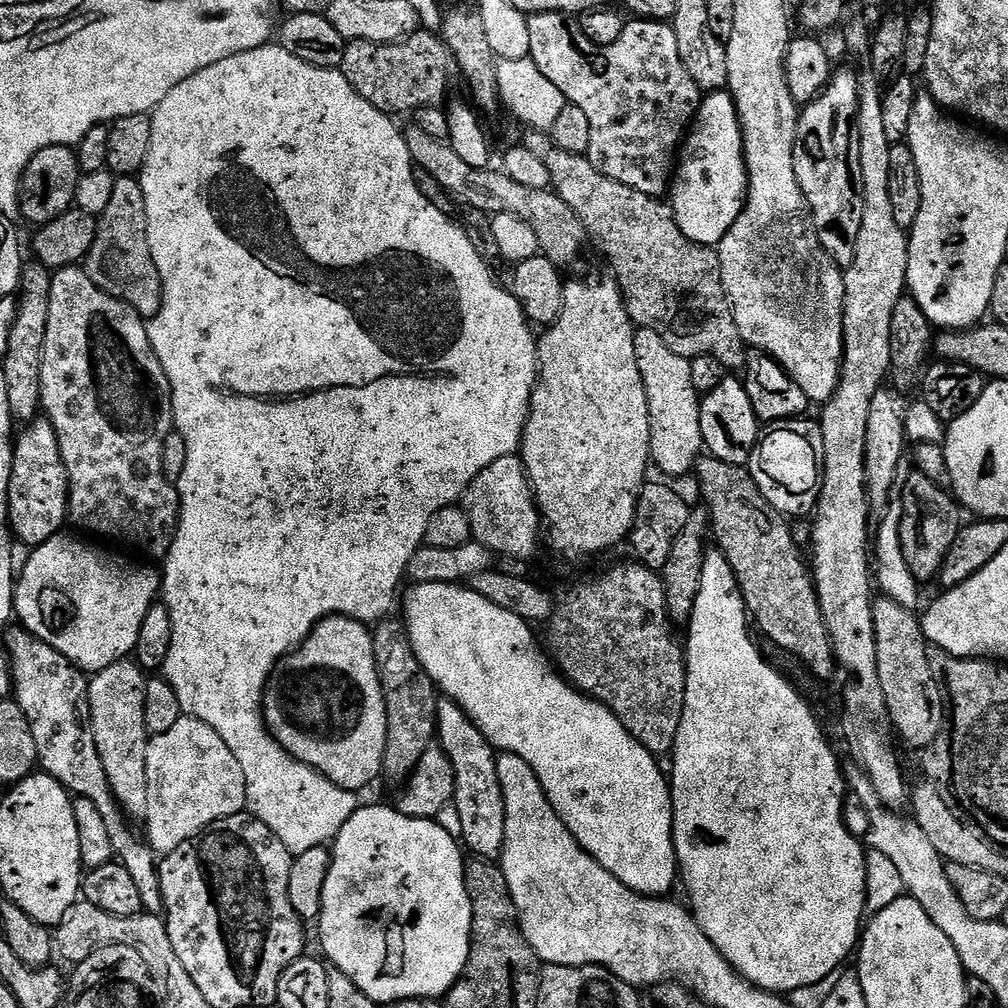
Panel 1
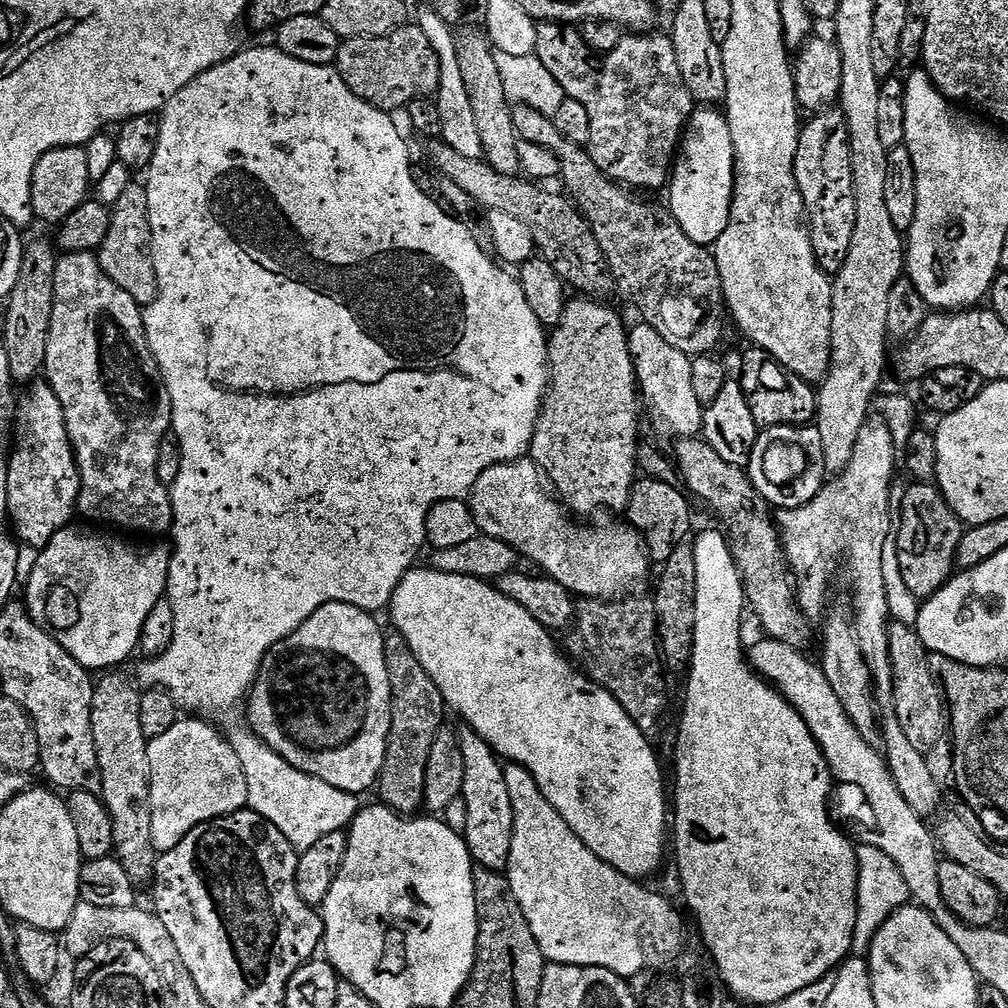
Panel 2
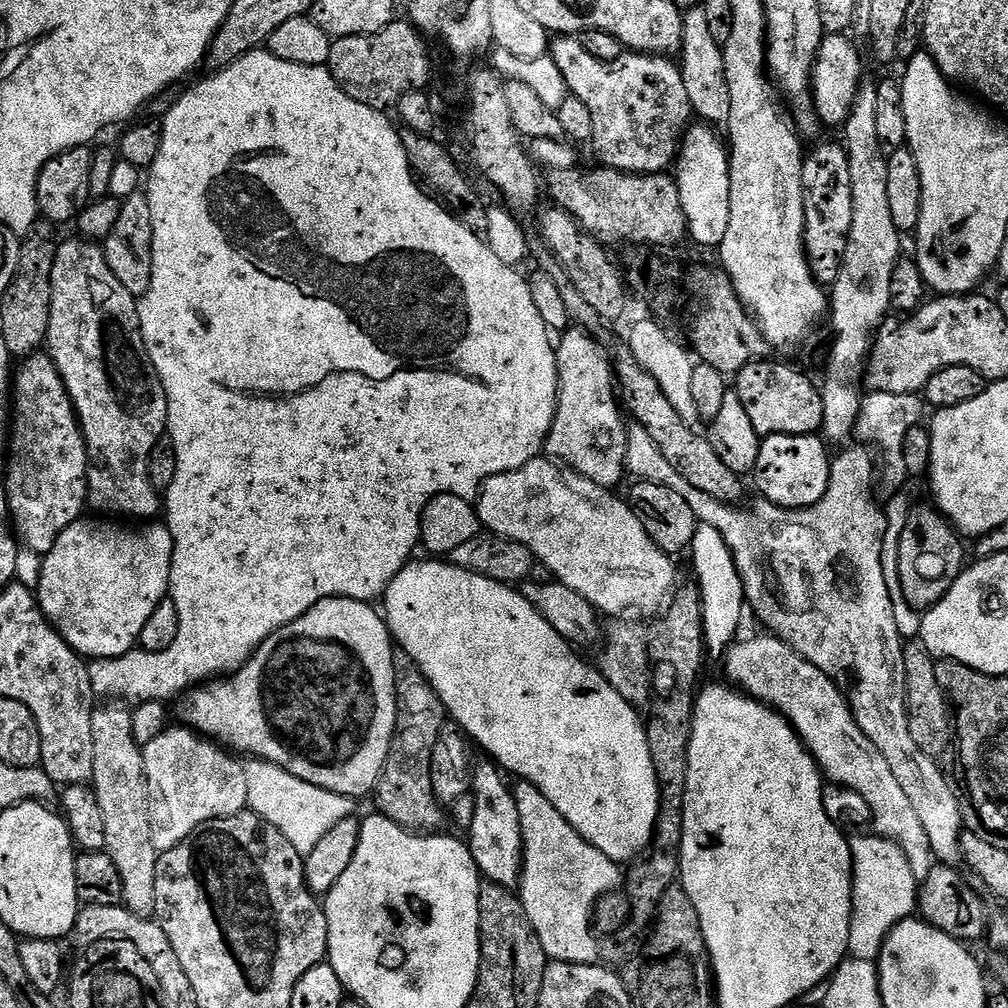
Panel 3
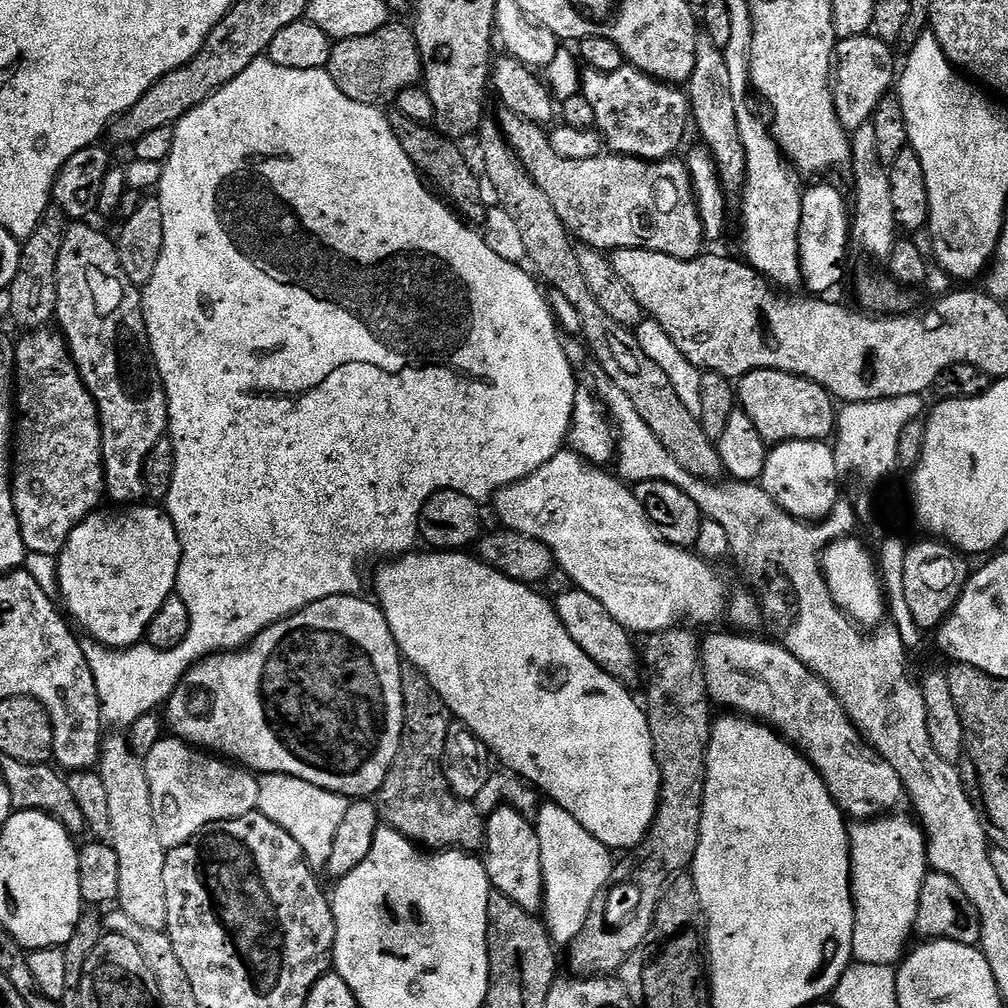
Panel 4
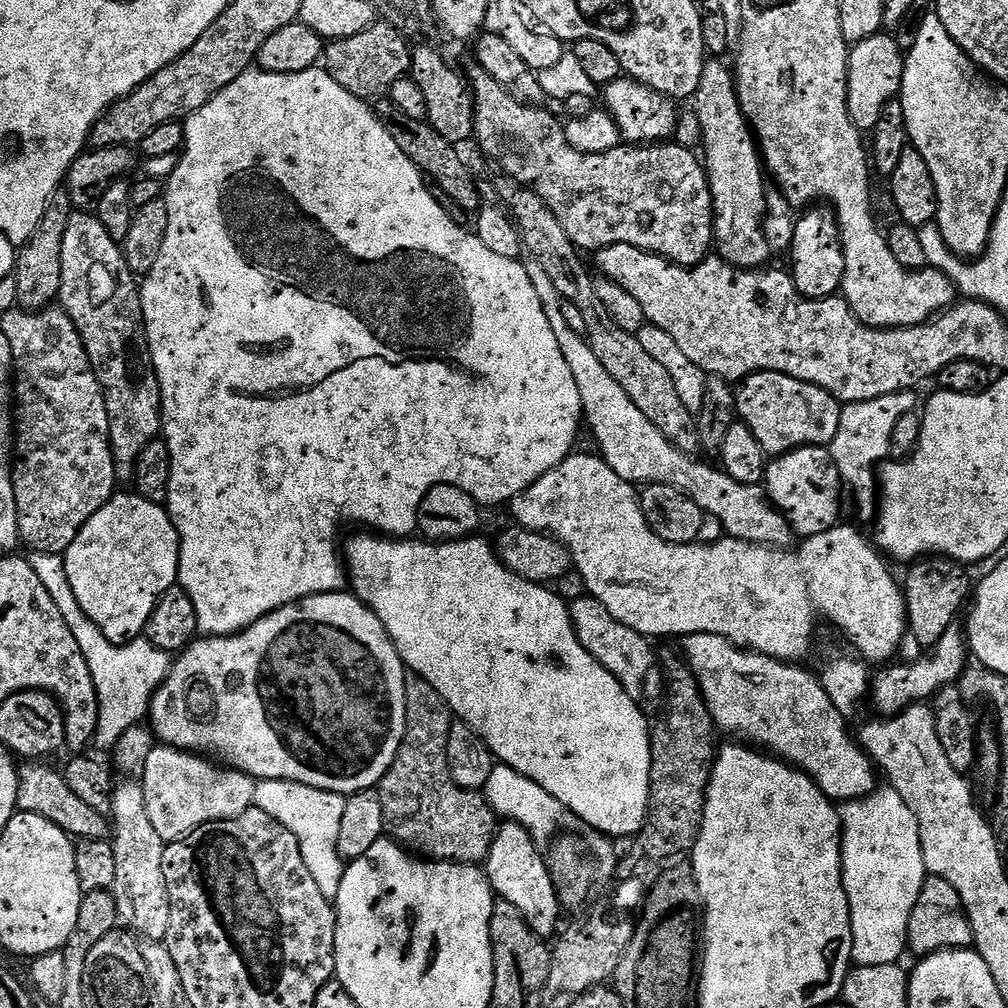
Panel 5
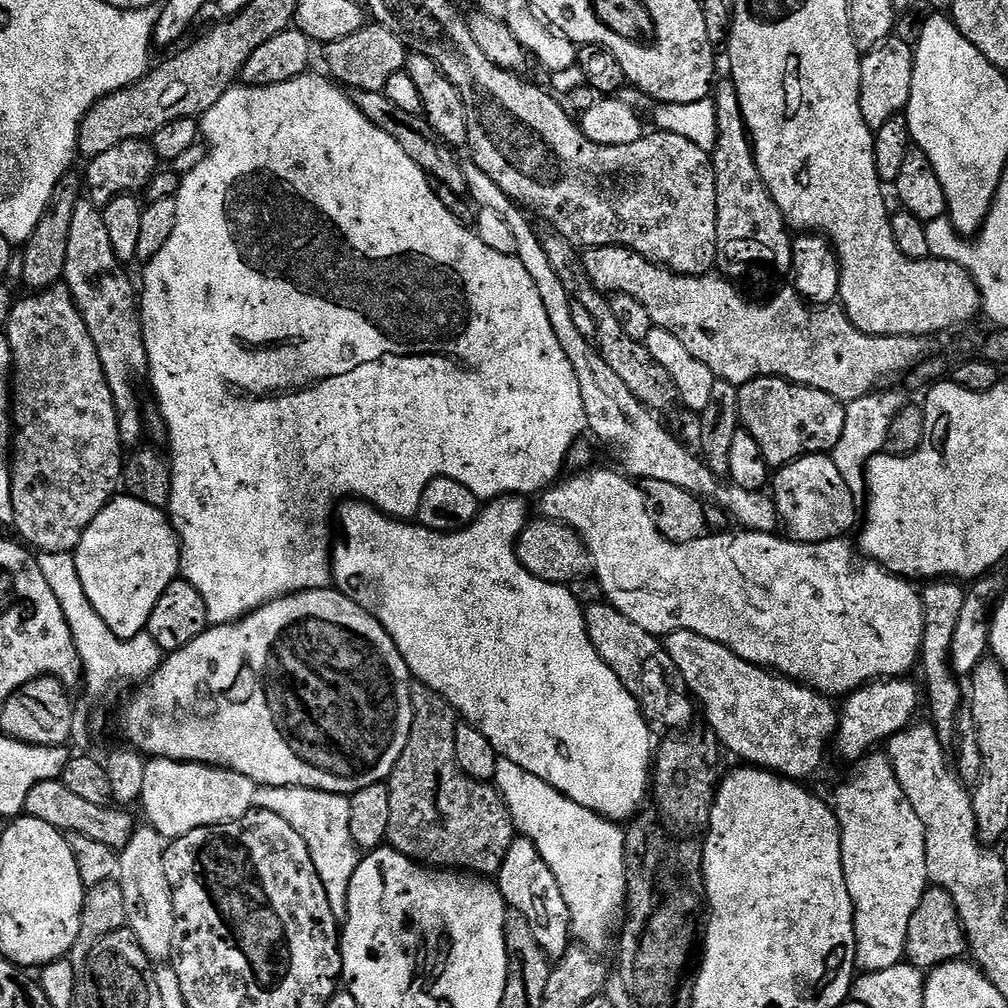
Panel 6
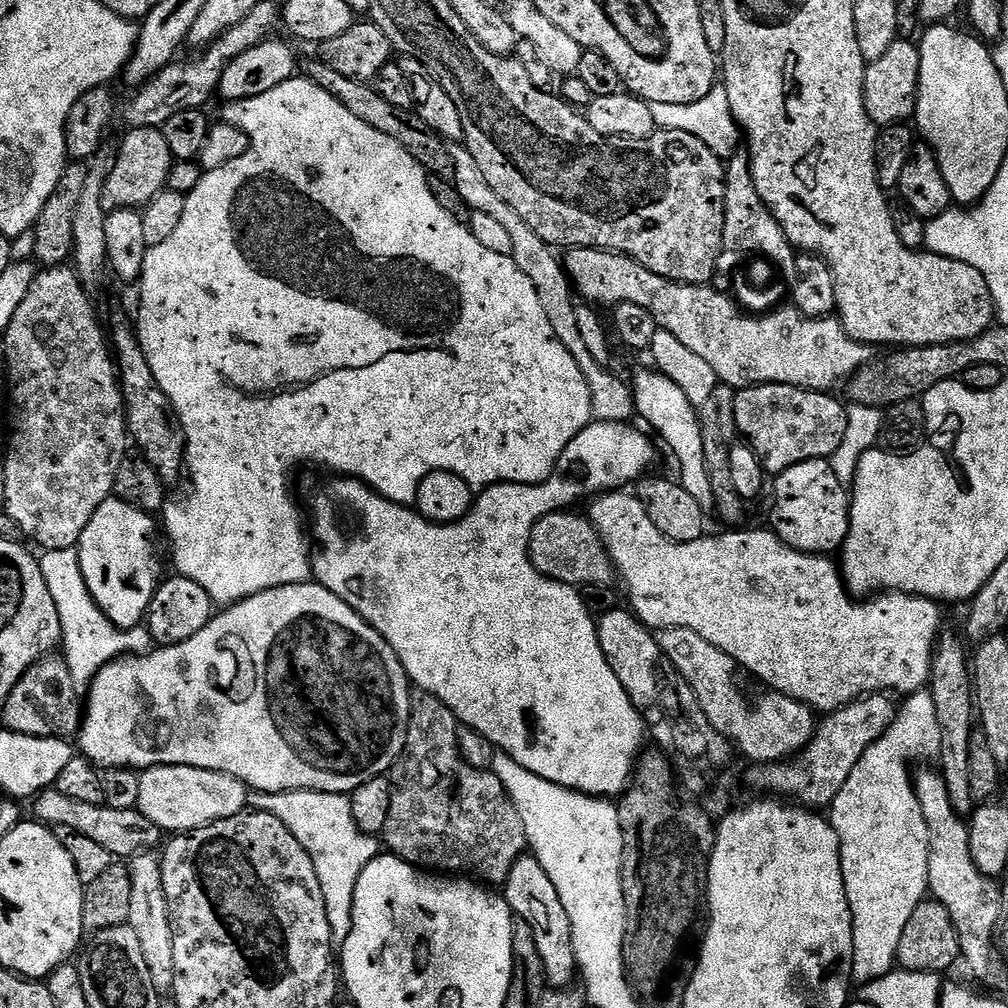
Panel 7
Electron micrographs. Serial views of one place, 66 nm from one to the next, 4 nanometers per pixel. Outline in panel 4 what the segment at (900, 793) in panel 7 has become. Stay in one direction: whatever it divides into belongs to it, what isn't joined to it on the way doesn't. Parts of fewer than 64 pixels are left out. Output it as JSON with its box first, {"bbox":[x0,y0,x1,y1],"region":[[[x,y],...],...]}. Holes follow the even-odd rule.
{"bbox":[852,814,928,965],"region":[[[884,814],[881,820],[869,824],[852,824],[852,901],[856,907],[856,929],[852,943],[853,957],[862,964],[895,965],[909,947],[908,935],[913,935],[918,914],[918,898],[922,894],[922,882],[928,876],[928,845],[921,825],[915,819],[907,820],[900,814]]]}

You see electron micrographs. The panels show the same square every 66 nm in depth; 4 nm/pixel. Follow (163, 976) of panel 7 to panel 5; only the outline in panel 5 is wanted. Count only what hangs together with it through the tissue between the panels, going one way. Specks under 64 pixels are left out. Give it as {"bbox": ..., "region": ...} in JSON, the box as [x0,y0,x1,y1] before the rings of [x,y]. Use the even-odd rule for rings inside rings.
{"bbox":[110,778,170,941],"region":[[[127,778],[117,783],[110,820],[114,825],[110,843],[116,855],[111,893],[116,899],[120,919],[133,933],[141,937],[144,935],[145,941],[167,941],[170,930],[170,894],[166,890],[166,874],[162,874],[162,854],[166,842],[158,838],[158,830],[154,830],[150,814],[146,814],[143,783]]]}

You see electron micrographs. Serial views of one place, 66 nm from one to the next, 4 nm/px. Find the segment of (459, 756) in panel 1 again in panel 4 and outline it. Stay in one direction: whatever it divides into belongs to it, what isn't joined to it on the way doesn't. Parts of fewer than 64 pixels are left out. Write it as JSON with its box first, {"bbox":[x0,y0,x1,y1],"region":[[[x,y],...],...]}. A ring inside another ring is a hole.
{"bbox":[482,807,544,914],"region":[[[514,807],[496,808],[484,821],[482,852],[488,880],[493,889],[499,895],[518,902],[522,910],[533,914],[539,913],[544,907],[544,879],[535,823]]]}

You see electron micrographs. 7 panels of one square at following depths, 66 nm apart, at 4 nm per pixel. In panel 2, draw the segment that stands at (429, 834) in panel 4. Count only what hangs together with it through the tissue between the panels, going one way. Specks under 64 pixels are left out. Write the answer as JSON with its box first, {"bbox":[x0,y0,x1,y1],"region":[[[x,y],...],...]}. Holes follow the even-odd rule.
{"bbox":[378,634,446,814],"region":[[[398,634],[385,635],[386,666],[390,670],[392,691],[392,725],[388,735],[388,749],[380,771],[378,793],[383,807],[397,814],[416,814],[424,808],[426,762],[430,762],[430,746],[441,728],[445,727],[446,705],[434,678],[422,670],[422,662],[414,658],[414,650]]]}

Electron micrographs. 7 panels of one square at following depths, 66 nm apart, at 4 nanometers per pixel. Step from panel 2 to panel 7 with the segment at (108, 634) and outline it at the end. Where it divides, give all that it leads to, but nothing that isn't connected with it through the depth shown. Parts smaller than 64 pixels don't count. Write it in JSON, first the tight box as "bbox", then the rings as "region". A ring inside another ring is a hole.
{"bbox":[78,498,161,629],"region":[[[110,498],[98,506],[94,518],[90,518],[90,526],[82,530],[82,538],[78,545],[82,578],[86,578],[86,586],[94,598],[96,605],[108,615],[113,629],[136,628],[145,623],[148,607],[154,598],[156,588],[161,582],[160,560],[156,557],[156,544],[151,540],[153,517],[126,503],[125,500]]]}

